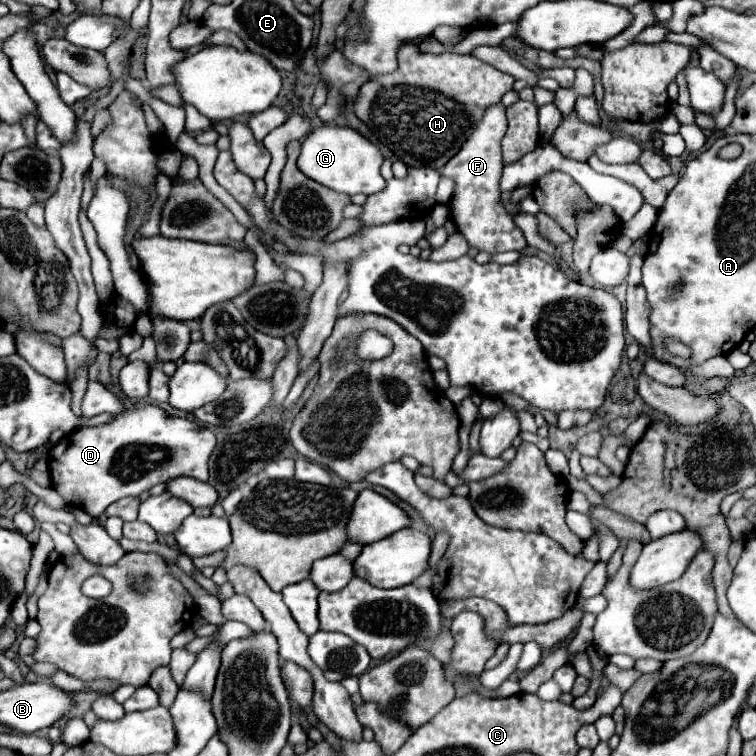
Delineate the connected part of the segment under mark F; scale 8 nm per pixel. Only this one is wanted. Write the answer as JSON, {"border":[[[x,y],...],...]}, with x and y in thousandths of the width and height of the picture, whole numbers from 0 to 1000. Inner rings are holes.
{"border":[[[652,138],[642,143],[639,156],[634,159],[626,177],[615,185],[612,196],[586,220],[586,230],[602,238],[602,254],[597,265],[597,288],[610,310],[615,310],[620,325],[628,325],[639,333],[671,333],[689,331],[697,325],[692,307],[681,299],[679,288],[671,278],[657,270],[663,254],[657,251],[657,238],[663,235],[665,214],[663,214],[663,183],[671,172],[668,140]]]}

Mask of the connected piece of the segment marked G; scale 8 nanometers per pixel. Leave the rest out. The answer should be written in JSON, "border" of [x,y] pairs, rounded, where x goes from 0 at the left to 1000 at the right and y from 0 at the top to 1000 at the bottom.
{"border":[[[425,164],[422,169],[411,172],[401,185],[393,220],[403,233],[419,238],[422,243],[443,254],[459,259],[464,257],[488,259],[491,254],[501,254],[504,249],[509,249],[509,238],[504,233],[504,214],[507,214],[504,198],[483,180],[478,180],[472,172],[462,167]]]}

